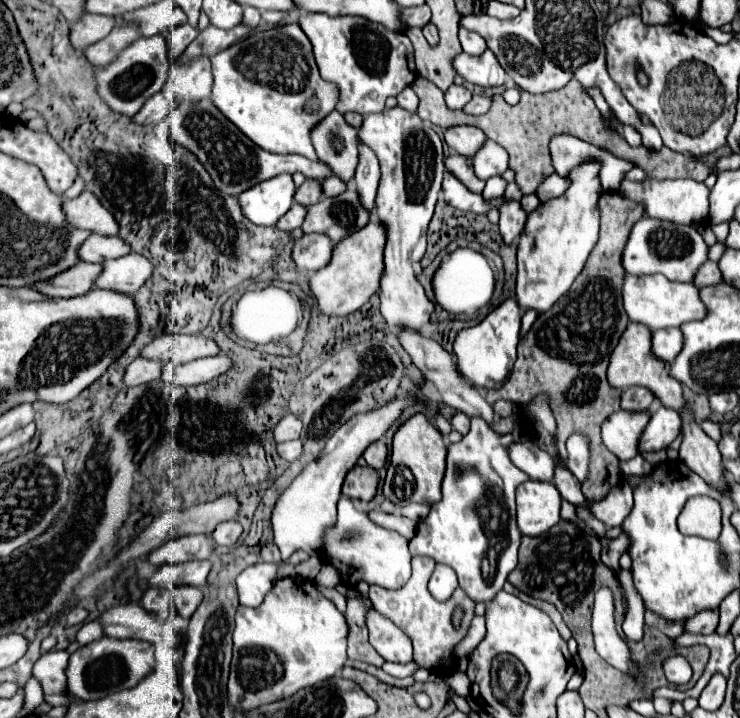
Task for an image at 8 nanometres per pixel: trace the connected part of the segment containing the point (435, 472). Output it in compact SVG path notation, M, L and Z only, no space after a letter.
M424 414L412 416L400 430L394 434L392 454L388 464L388 474L384 480L384 496L392 500L398 508L408 504L436 504L440 494L440 484L446 468L446 446L442 434L428 422Z

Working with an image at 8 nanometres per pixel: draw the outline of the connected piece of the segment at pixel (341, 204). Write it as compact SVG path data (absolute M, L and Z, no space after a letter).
M348 186L340 196L322 198L318 204L308 206L308 218L304 220L302 230L304 234L328 234L334 242L340 242L352 232L364 228L370 216L372 214L360 204L358 192Z

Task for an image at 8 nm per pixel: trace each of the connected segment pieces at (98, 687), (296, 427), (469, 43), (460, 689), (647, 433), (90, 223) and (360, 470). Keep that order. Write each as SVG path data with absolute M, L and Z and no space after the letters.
M100 638L90 642L84 648L78 648L70 656L70 664L66 668L68 678L68 692L78 700L100 700L108 694L122 692L134 688L144 676L150 674L154 666L154 648L148 642L138 640L112 640Z
M294 414L284 416L284 420L280 420L280 426L276 426L276 442L288 442L288 440L296 440L302 434L302 420Z
M460 28L460 44L462 44L464 52L470 54L470 56L480 56L488 48L486 42L484 42L484 38L480 34L470 32L466 28Z
M454 672L450 678L448 678L448 684L452 690L456 690L458 696L468 696L470 694L470 680L464 672Z
M660 406L640 438L640 452L656 452L668 448L682 432L682 418L676 410Z
M82 192L78 198L66 200L64 212L66 212L68 220L72 220L72 224L76 224L76 228L92 230L92 232L104 234L104 236L116 236L120 230L118 220L112 216L110 210L106 210L100 204L100 200L96 196L92 196L92 192Z
M354 466L346 474L342 494L370 502L376 496L376 488L378 488L378 472L372 466Z

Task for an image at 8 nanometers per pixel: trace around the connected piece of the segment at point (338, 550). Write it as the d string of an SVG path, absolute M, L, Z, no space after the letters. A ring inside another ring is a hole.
M348 498L338 502L338 520L324 536L324 558L334 564L342 578L342 568L348 568L348 582L356 584L364 580L368 584L378 584L384 588L402 588L410 576L410 552L408 540L398 532L376 526L368 520L364 510L352 506ZM344 514L350 514L344 522Z

